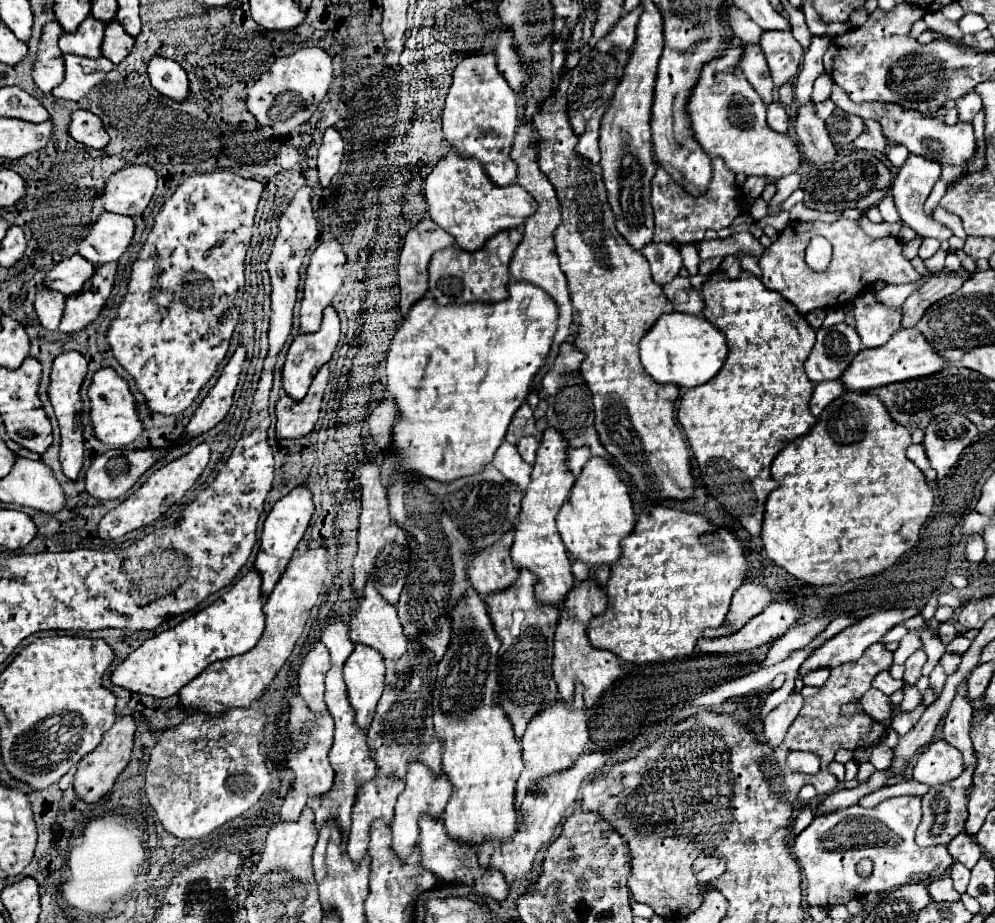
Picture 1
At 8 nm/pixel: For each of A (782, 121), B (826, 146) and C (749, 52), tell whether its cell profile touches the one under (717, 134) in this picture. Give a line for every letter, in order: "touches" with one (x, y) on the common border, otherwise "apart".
A: touches (770, 126)
B: touches (799, 147)
C: touches (747, 79)

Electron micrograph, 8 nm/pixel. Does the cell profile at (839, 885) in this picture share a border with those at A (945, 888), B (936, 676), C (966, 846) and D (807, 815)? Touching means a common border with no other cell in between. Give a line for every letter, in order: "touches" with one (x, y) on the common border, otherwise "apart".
A: touches (936, 878)
B: apart
C: touches (949, 852)
D: touches (806, 827)

